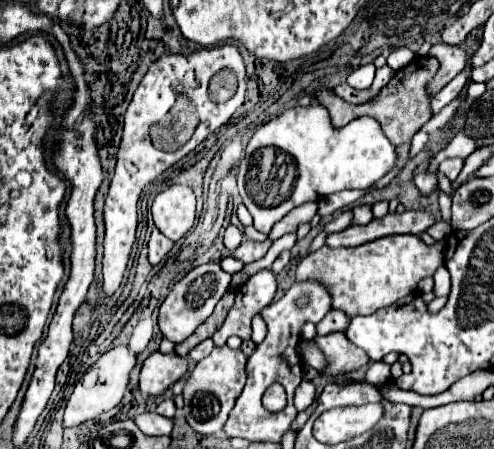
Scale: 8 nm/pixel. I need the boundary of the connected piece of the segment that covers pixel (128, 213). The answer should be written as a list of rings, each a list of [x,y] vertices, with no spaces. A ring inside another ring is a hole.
[[[234,43],[198,49],[198,51],[192,51],[190,55],[164,53],[150,65],[150,69],[142,77],[142,81],[132,97],[132,103],[128,105],[126,117],[124,117],[122,143],[120,143],[120,149],[116,155],[118,157],[116,173],[112,177],[110,191],[108,191],[106,205],[104,205],[103,220],[104,225],[106,225],[106,237],[103,241],[102,273],[103,290],[106,291],[106,295],[112,295],[118,289],[118,285],[122,283],[122,277],[124,277],[124,271],[126,271],[126,265],[130,259],[130,251],[132,251],[132,245],[136,241],[136,223],[138,223],[136,203],[138,203],[138,197],[140,197],[144,185],[154,181],[168,167],[172,167],[176,161],[180,161],[184,155],[188,155],[212,131],[216,131],[218,127],[228,123],[232,113],[244,103],[244,91],[246,91],[246,65],[244,65],[244,59],[240,55],[238,45],[234,45]],[[224,67],[232,69],[238,75],[238,91],[240,93],[236,93],[226,103],[212,103],[208,97],[208,81],[212,79],[214,73],[218,73]],[[178,93],[186,93],[196,103],[200,123],[192,135],[192,141],[188,141],[184,147],[180,147],[178,151],[160,151],[150,143],[148,127],[154,121],[158,121],[158,117],[162,117],[162,109],[170,109],[174,105],[174,99]]]

